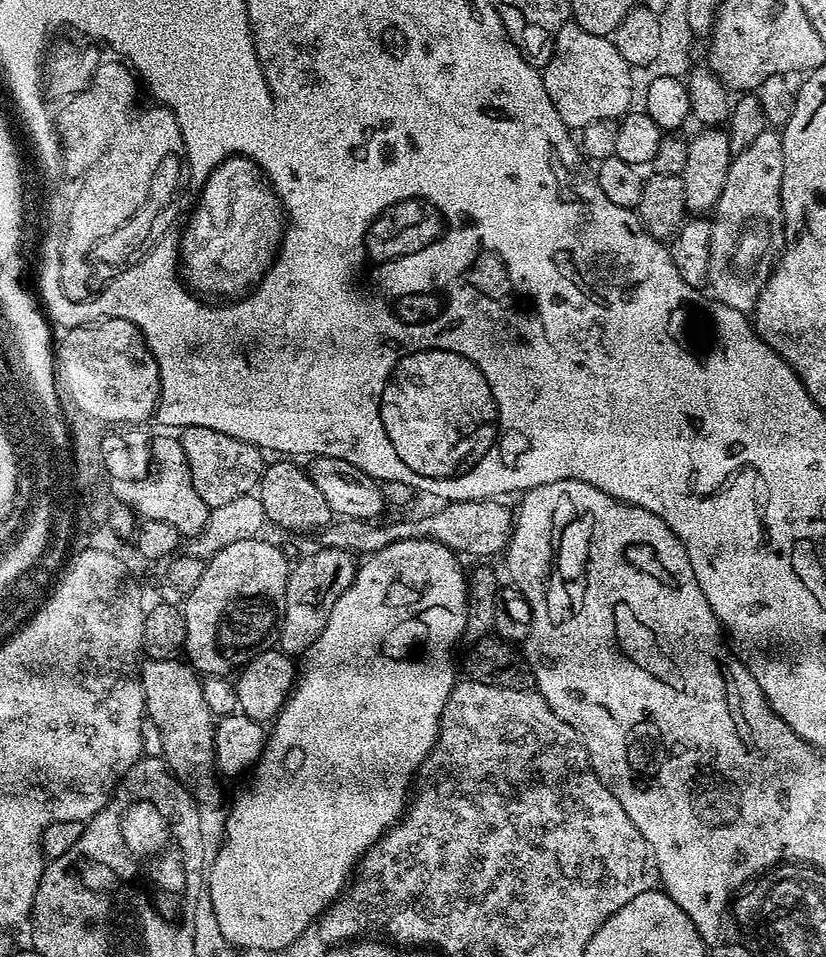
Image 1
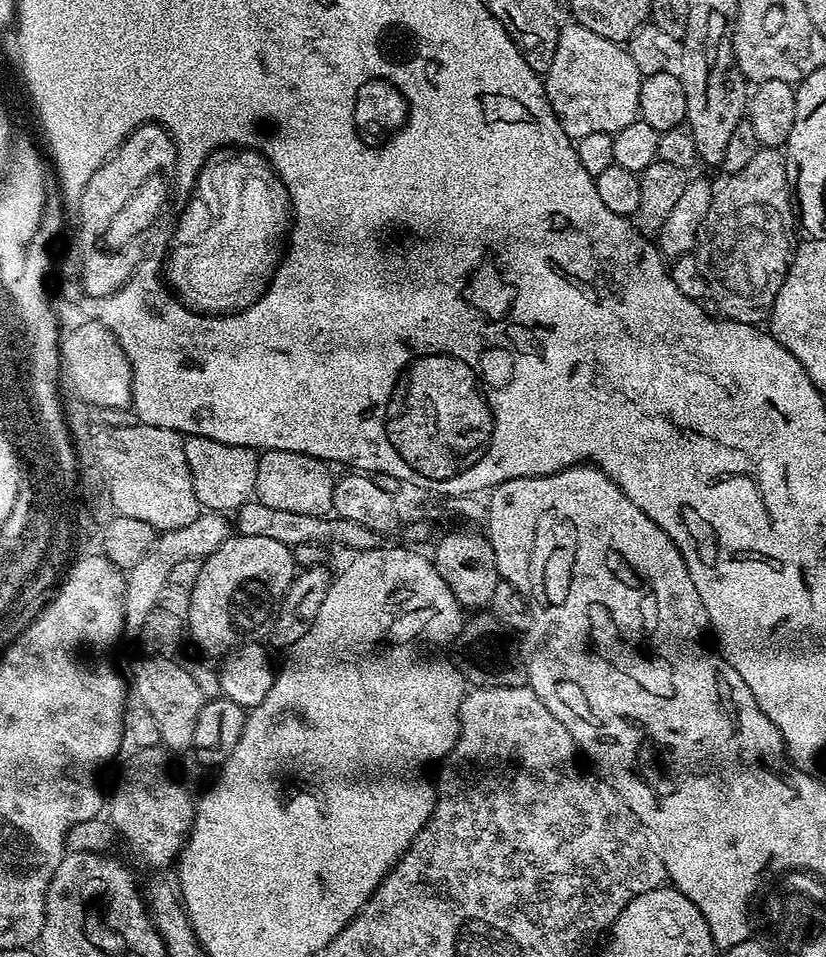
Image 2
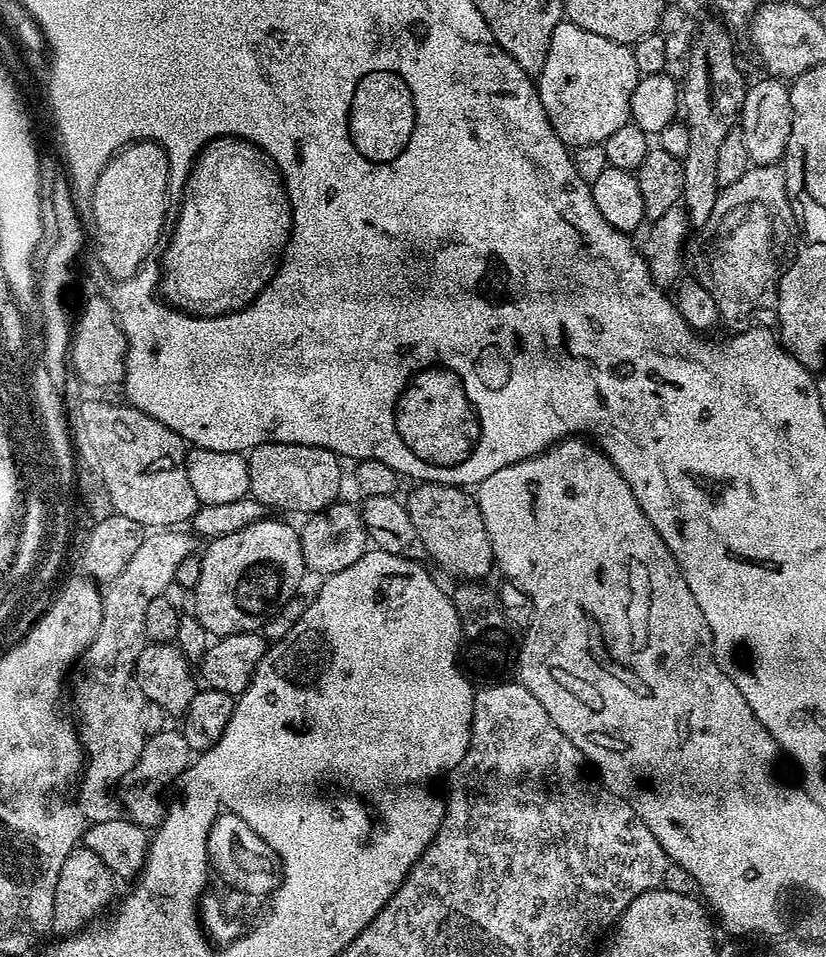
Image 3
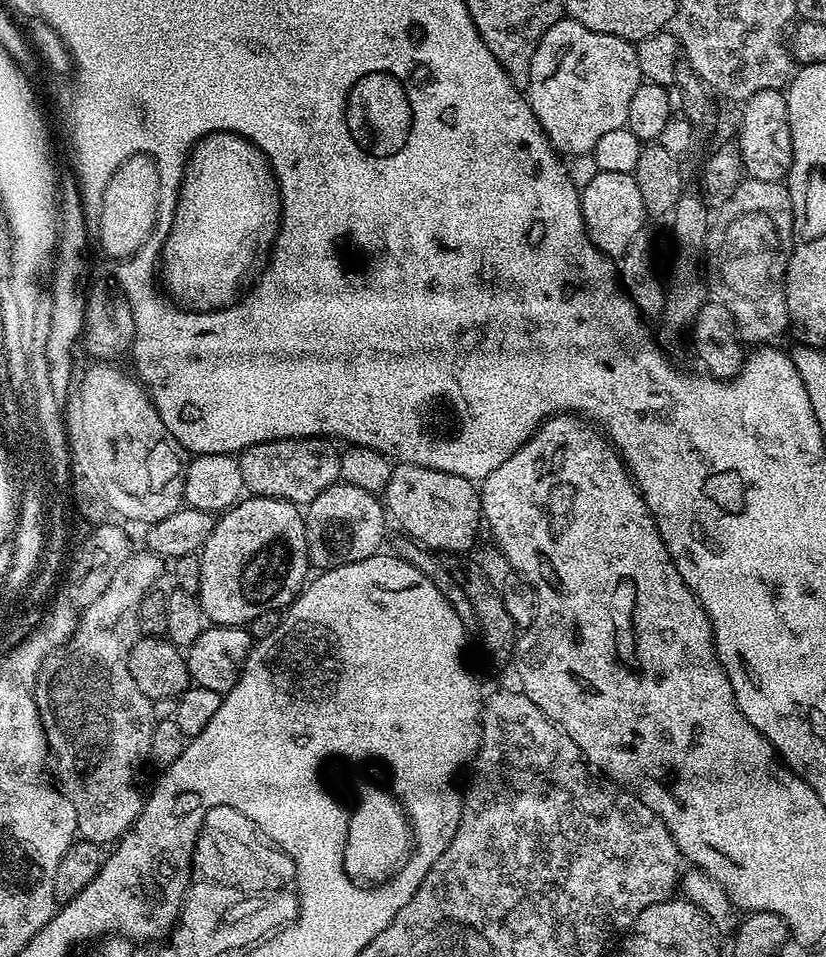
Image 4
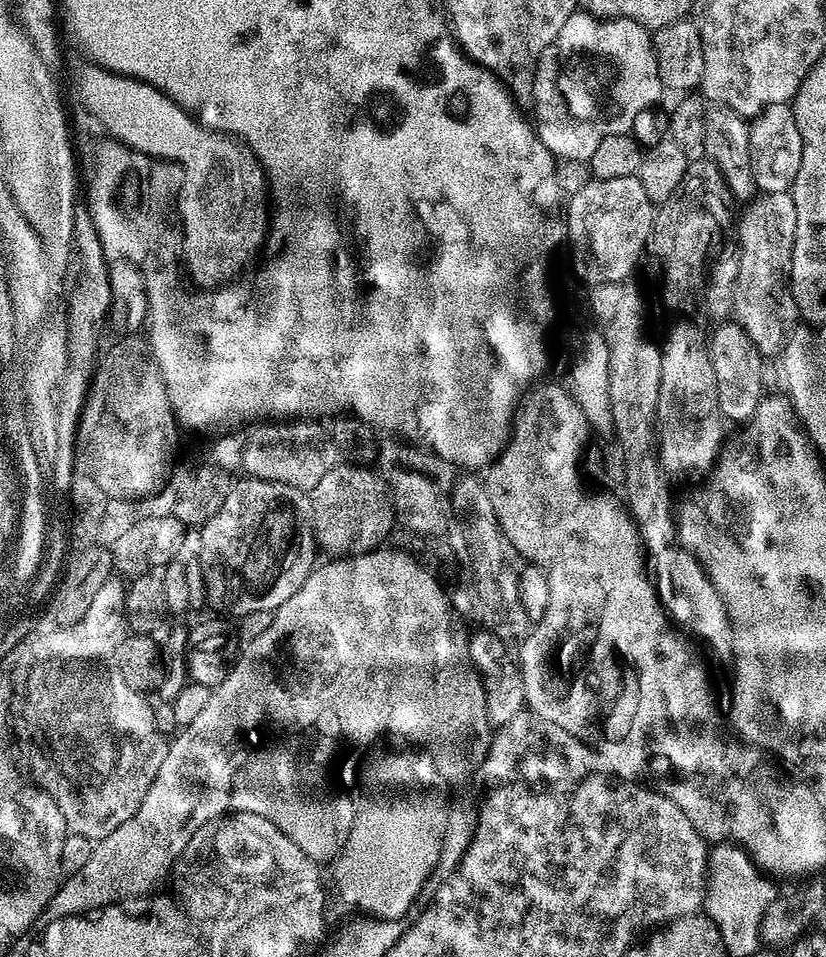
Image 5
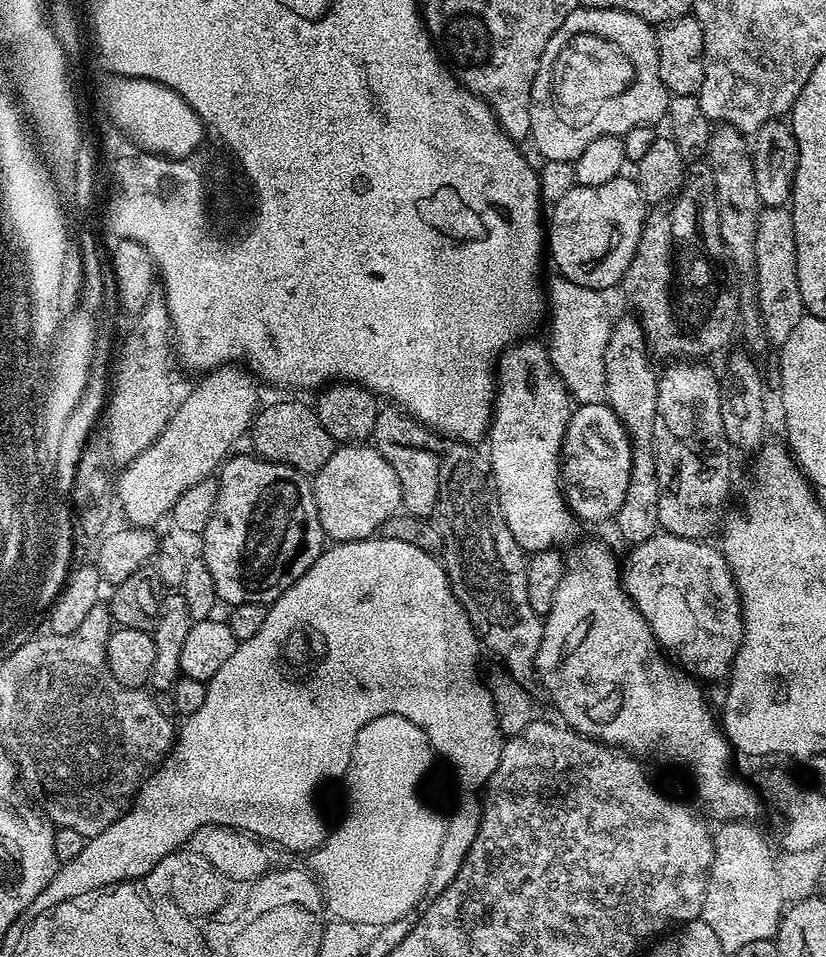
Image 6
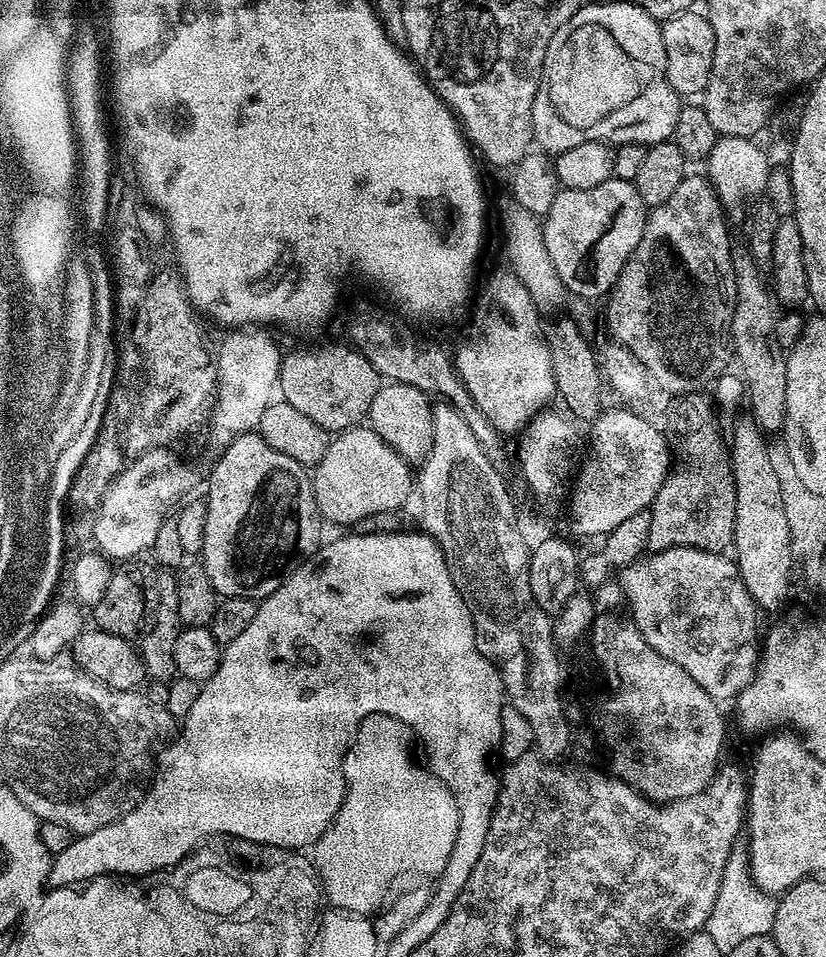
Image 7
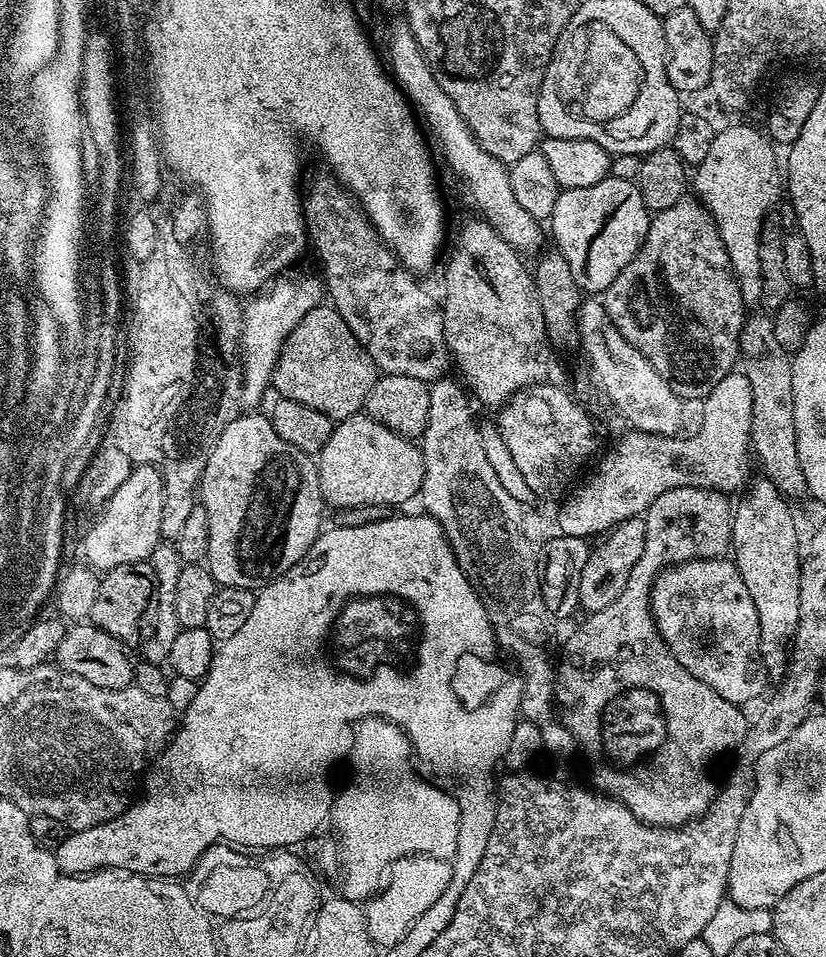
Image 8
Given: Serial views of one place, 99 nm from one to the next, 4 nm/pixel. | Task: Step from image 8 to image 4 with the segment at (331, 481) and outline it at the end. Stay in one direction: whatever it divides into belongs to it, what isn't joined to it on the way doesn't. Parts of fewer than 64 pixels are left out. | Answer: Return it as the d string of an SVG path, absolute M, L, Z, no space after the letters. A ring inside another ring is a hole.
M337 482L311 500L303 513L308 562L313 569L327 570L346 566L350 562L362 562L383 549L380 547L384 544L386 509L375 492Z

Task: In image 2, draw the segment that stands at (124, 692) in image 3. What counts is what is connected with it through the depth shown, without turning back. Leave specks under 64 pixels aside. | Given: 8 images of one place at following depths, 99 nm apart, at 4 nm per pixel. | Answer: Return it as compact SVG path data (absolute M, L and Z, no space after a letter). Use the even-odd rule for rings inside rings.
M211 510L201 511L190 526L182 526L178 530L159 533L156 545L142 557L139 568L127 572L124 582L124 627L129 633L139 633L142 622L146 622L146 614L161 603L160 595L168 584L168 571L174 562L182 562L182 558L189 556L198 561L214 554L222 542L226 542L230 535L230 520L227 515Z

